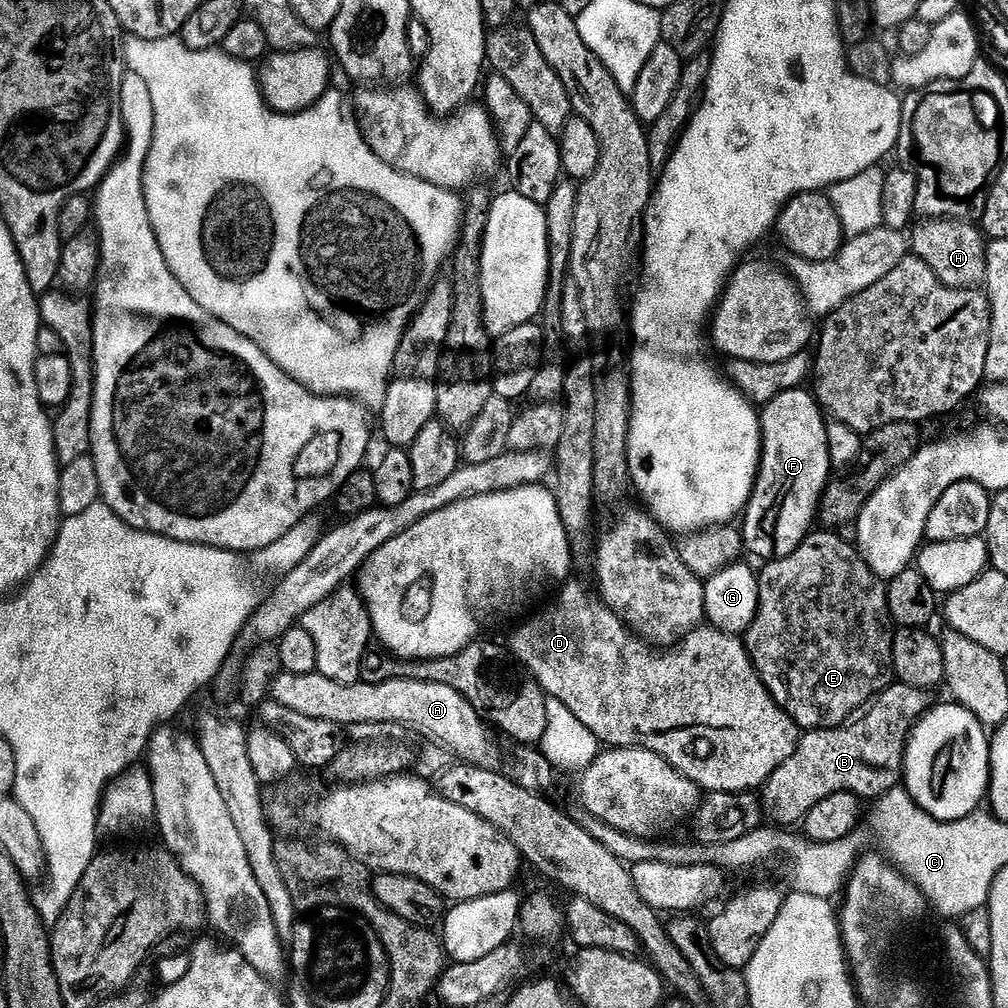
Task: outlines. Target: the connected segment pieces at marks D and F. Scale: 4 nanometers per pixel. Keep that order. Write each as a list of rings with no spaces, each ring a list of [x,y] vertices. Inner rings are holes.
[[[568,582],[563,585],[560,597],[553,608],[545,610],[541,616],[532,616],[521,628],[512,632],[510,651],[521,665],[540,683],[549,697],[560,699],[577,716],[578,720],[592,731],[600,742],[608,739],[609,745],[617,748],[645,748],[660,755],[668,763],[686,775],[688,779],[699,784],[701,789],[714,792],[712,794],[733,794],[732,792],[752,792],[760,788],[780,767],[787,765],[800,747],[801,729],[797,728],[794,721],[776,705],[776,699],[768,693],[768,688],[761,680],[756,668],[752,664],[752,657],[746,647],[745,641],[738,636],[731,636],[728,632],[719,632],[711,626],[701,626],[679,641],[678,646],[671,650],[657,650],[649,646],[633,629],[622,619],[620,613],[609,608],[599,599],[595,600],[580,584]]]
[[[804,388],[778,394],[778,398],[763,405],[760,473],[742,516],[745,549],[761,556],[761,561],[794,554],[817,523],[820,501],[834,472],[828,449],[829,425],[824,424],[824,419],[817,397]]]

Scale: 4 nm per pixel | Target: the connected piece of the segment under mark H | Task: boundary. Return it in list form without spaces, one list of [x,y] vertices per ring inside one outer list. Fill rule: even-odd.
[[[932,220],[929,224],[918,224],[910,232],[911,251],[919,260],[926,262],[934,274],[938,274],[943,284],[951,288],[976,288],[985,283],[988,275],[988,250],[986,237],[977,225],[975,228],[960,220]]]

